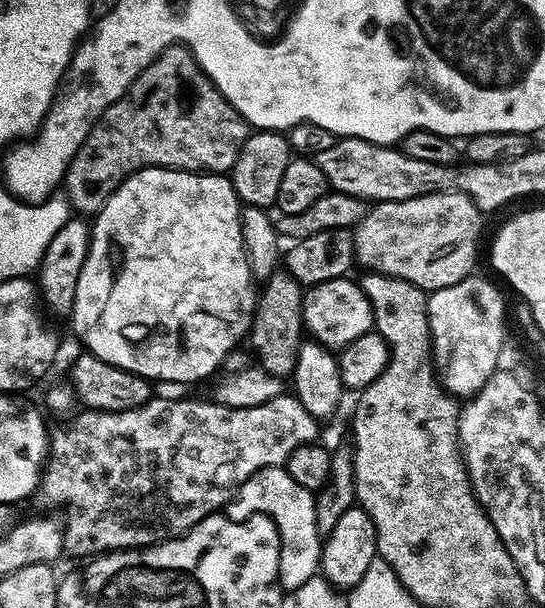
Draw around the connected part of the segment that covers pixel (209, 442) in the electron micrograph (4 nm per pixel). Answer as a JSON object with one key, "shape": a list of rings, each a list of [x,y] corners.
{"shape":[[[285,392],[279,395],[274,400],[270,400],[266,404],[258,404],[254,408],[230,408],[224,406],[221,402],[215,400],[209,400],[209,402],[191,402],[188,398],[160,398],[160,396],[154,396],[146,404],[142,404],[138,408],[130,408],[129,410],[123,410],[122,412],[106,412],[105,410],[89,410],[85,409],[84,414],[80,414],[72,423],[69,424],[68,430],[55,430],[53,429],[50,434],[50,441],[48,443],[48,457],[42,467],[42,473],[40,475],[40,485],[34,495],[35,501],[40,501],[44,506],[65,506],[68,509],[68,522],[63,523],[64,527],[64,549],[70,555],[77,554],[80,560],[87,559],[89,556],[99,556],[105,552],[111,552],[113,550],[131,550],[133,548],[139,548],[142,546],[155,546],[158,542],[165,542],[167,538],[178,538],[182,534],[187,534],[190,528],[194,528],[203,520],[206,516],[217,513],[227,502],[232,499],[233,494],[240,485],[246,481],[250,476],[254,476],[254,472],[258,472],[262,468],[270,468],[271,466],[284,466],[287,463],[290,452],[294,452],[294,448],[304,446],[307,442],[317,441],[318,435],[321,431],[321,423],[314,417],[310,416],[310,412],[306,412],[306,408],[302,408],[302,404],[291,393]]]}

